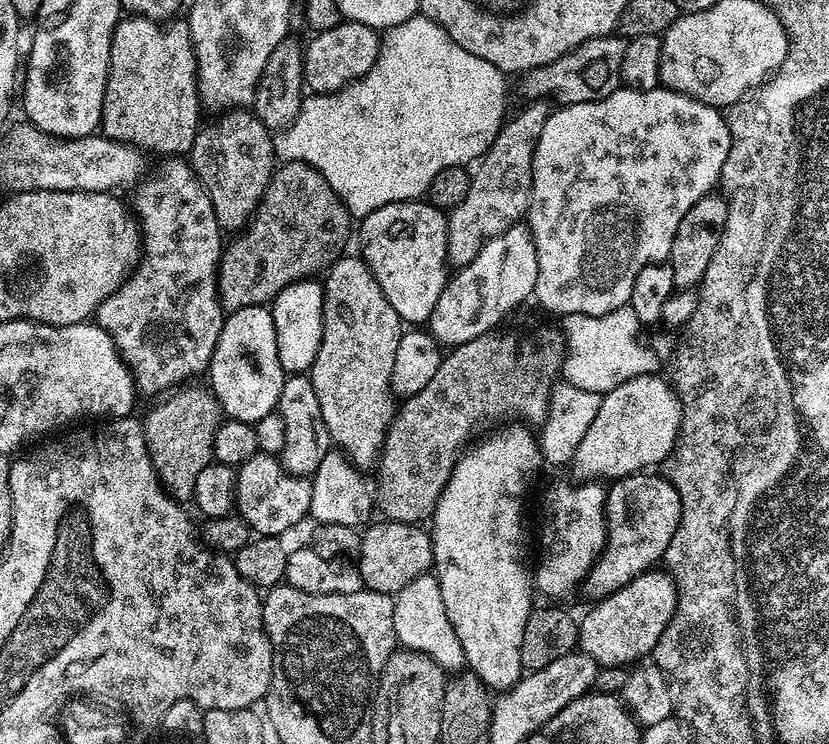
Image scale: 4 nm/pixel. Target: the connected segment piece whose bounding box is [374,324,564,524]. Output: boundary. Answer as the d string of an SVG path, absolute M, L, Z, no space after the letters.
M548 324L532 328L529 332L504 331L487 332L451 349L441 359L430 383L397 407L396 417L390 422L384 444L380 448L380 459L374 469L374 504L384 520L397 520L403 524L427 521L436 509L446 482L450 482L454 466L477 435L476 428L482 427L484 423L495 425L497 422L513 420L528 426L543 425L552 388L564 367L564 333L559 327L551 328Z

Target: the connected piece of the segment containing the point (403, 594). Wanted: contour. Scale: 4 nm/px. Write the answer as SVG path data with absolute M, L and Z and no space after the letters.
M435 575L419 576L414 582L402 586L402 590L395 593L394 599L394 634L397 641L405 649L428 655L446 673L459 673L465 667L462 642L458 642L454 626L450 626L450 618L442 602L442 590Z

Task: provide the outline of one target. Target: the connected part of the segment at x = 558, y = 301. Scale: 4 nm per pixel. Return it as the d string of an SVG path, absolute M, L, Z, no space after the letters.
M621 86L614 94L601 100L566 104L549 111L546 126L542 126L542 138L538 138L534 150L532 197L526 213L526 223L532 232L534 250L538 254L538 282L534 300L546 311L557 312L557 317L560 318L570 314L601 316L610 314L610 310L625 307L630 298L630 290L634 286L634 278L638 278L638 270L642 270L642 266L647 264L663 264L671 257L674 234L678 230L678 222L682 222L682 214L686 214L686 210L690 210L690 206L694 206L698 198L709 195L717 187L731 145L728 121L721 109L663 86L645 92Z

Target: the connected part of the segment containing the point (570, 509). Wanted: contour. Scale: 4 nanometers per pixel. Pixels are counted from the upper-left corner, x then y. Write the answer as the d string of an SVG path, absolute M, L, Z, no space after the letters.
M560 480L552 484L544 492L544 501L540 504L540 561L534 564L534 588L552 602L564 602L567 596L572 596L583 585L588 572L600 556L604 548L604 539L608 537L608 523L604 517L604 507L608 493L605 485L600 482L576 482L567 484Z

